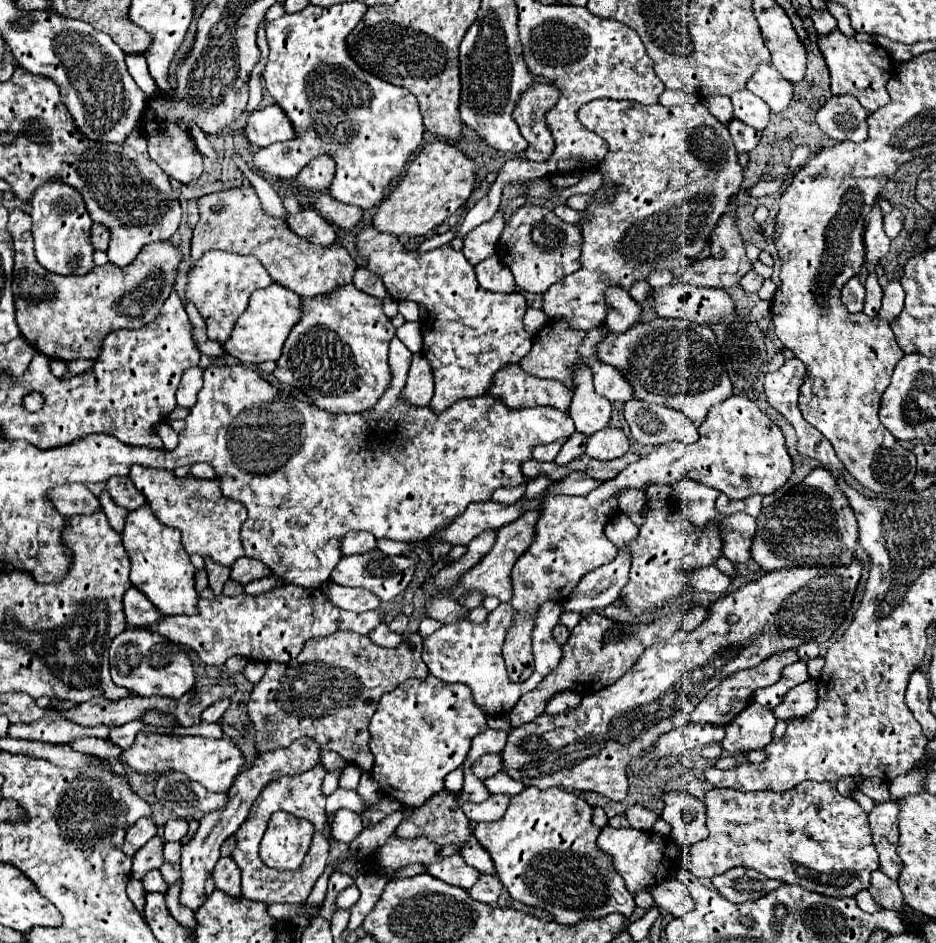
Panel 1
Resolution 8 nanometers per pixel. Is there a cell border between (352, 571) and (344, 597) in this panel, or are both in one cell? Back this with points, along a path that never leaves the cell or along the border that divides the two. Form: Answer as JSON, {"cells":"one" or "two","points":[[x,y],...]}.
{"cells":"two","points":[[330,581],[332,581],[332,583],[339,584],[339,586],[365,588],[365,590],[368,590],[369,592],[374,592],[382,601]]}

